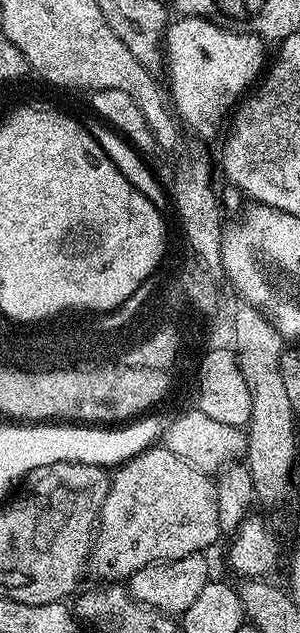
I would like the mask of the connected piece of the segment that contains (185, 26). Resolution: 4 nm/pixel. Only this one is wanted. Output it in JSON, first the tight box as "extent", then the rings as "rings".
{"extent":[163,16,267,139],"rings":[[[198,16],[174,19],[163,37],[163,72],[169,75],[167,96],[177,120],[195,135],[211,139],[221,119],[258,83],[267,64],[265,48],[266,41],[250,32],[220,28]]]}

